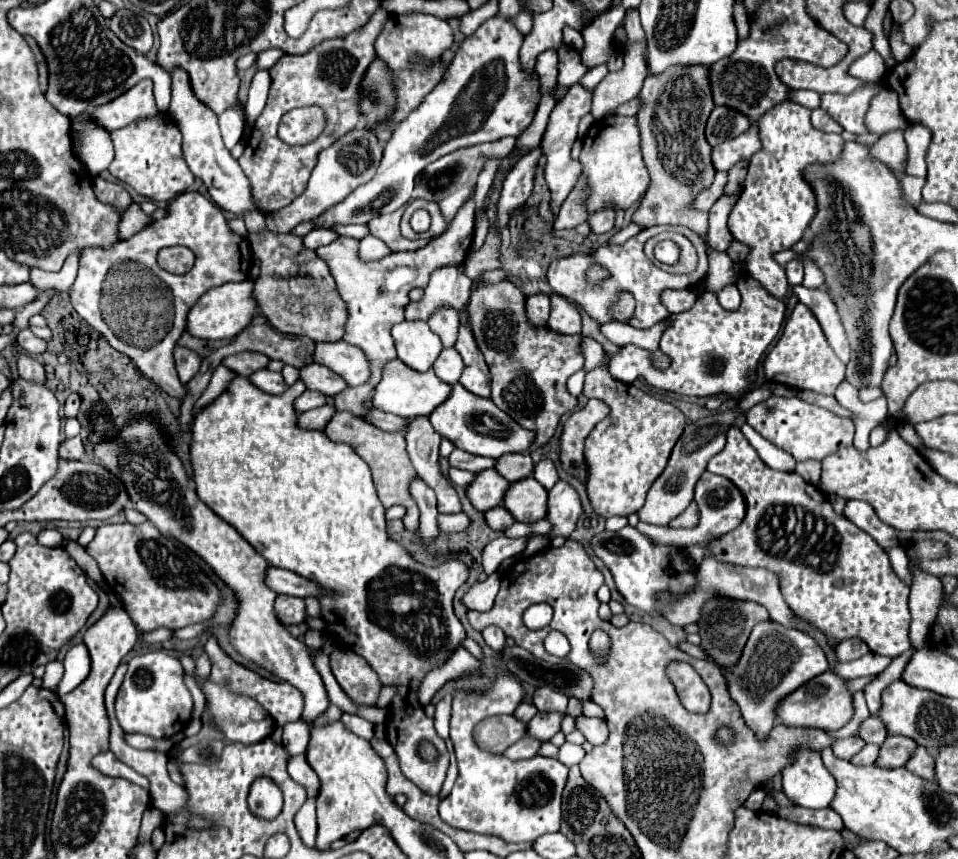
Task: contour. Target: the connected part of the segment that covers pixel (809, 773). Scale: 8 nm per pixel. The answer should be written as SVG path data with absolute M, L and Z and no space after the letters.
M796 748L792 762L782 768L782 790L798 806L828 808L834 798L836 782L824 768L820 752L810 748Z

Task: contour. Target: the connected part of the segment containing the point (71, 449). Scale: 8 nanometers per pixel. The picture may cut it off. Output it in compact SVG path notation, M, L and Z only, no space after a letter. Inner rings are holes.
M80 436L76 438L66 438L60 446L60 458L64 460L84 460L86 450L84 450L84 442Z

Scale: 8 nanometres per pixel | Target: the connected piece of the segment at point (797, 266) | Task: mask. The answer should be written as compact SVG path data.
M798 260L788 262L786 264L786 276L788 276L788 282L792 286L802 284L802 278L804 278L804 266L802 266L802 262L798 262Z

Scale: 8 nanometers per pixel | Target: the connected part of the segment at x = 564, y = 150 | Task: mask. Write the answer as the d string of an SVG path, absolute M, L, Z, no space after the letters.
M578 82L574 84L566 96L562 98L562 102L558 102L550 114L544 138L542 138L542 148L544 148L544 156L546 156L546 182L550 186L552 192L552 210L558 212L562 202L566 200L566 196L570 194L570 190L574 188L574 184L578 182L580 174L582 174L582 164L578 160L570 158L570 148L578 136L578 122L582 116L586 116L590 112L592 106L592 94Z

